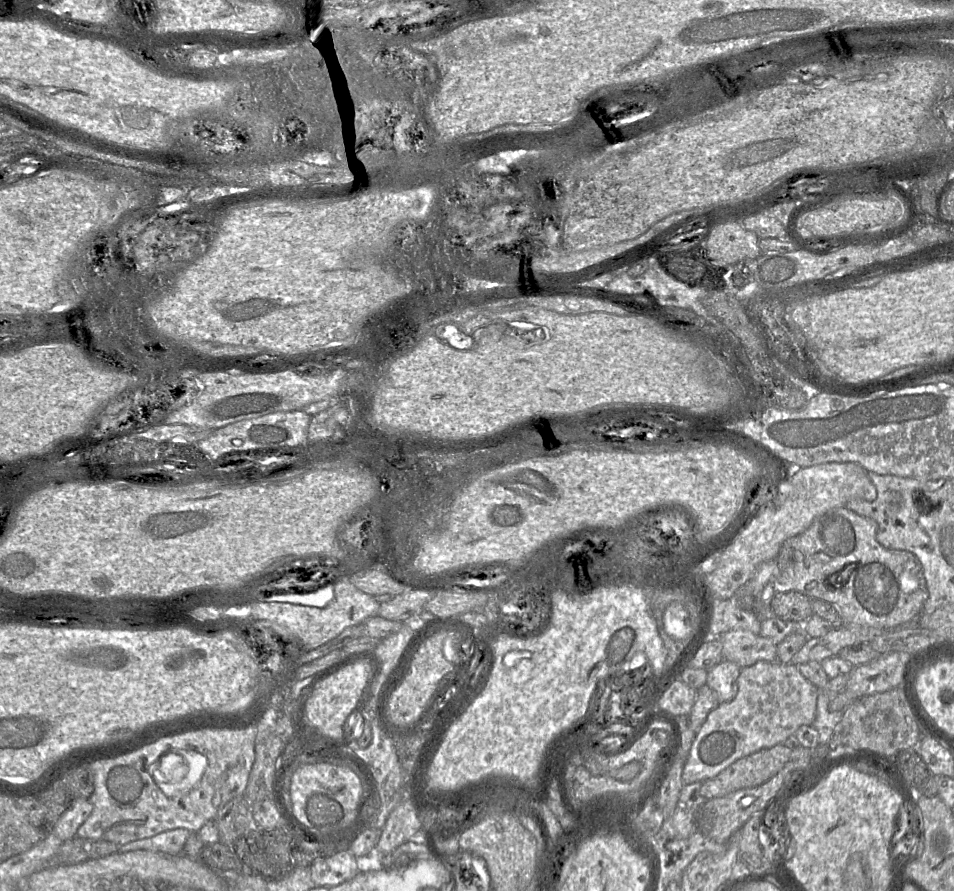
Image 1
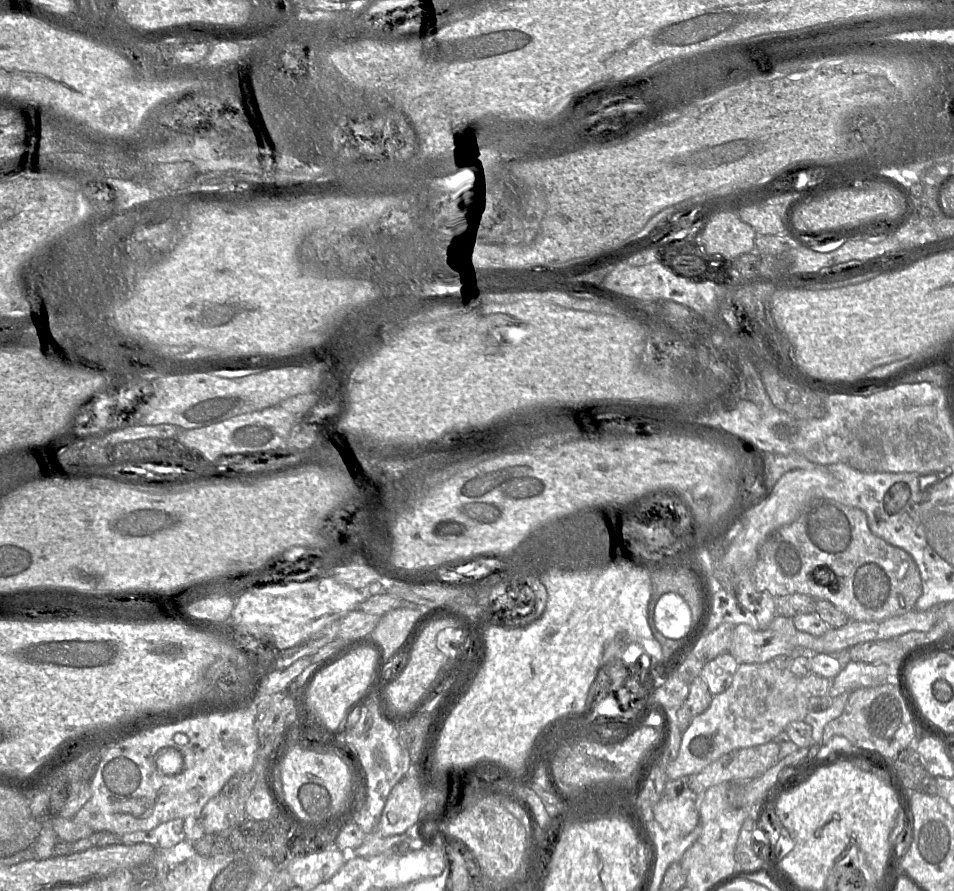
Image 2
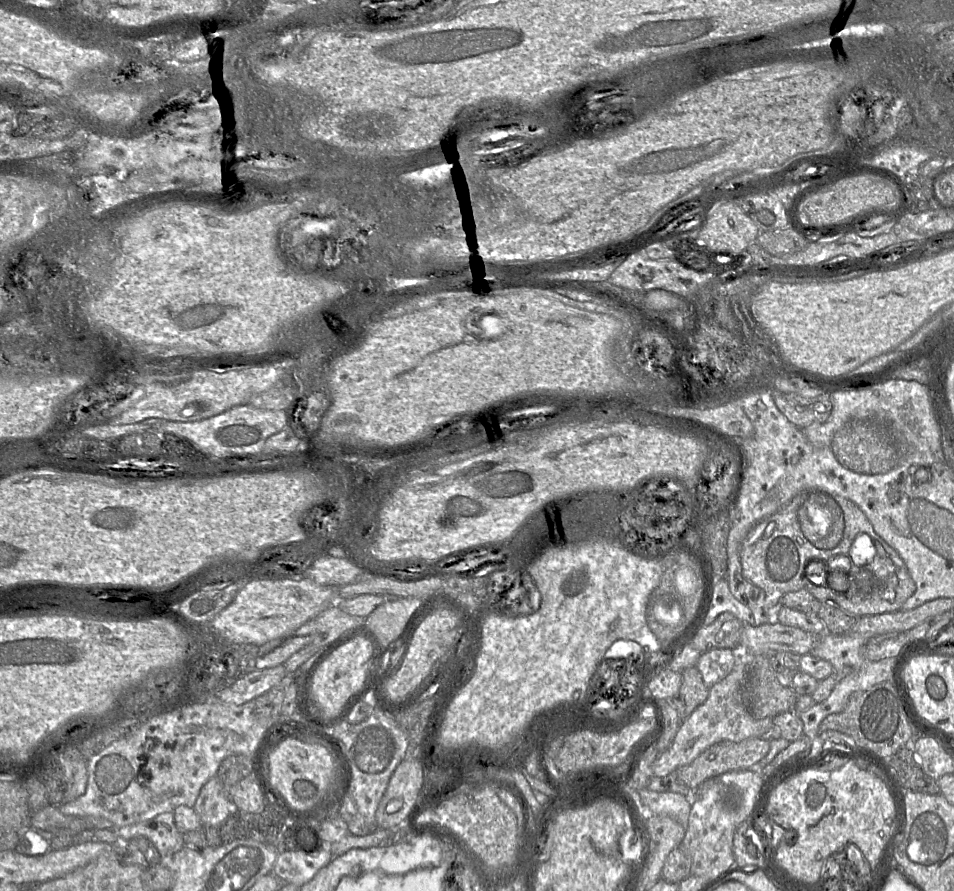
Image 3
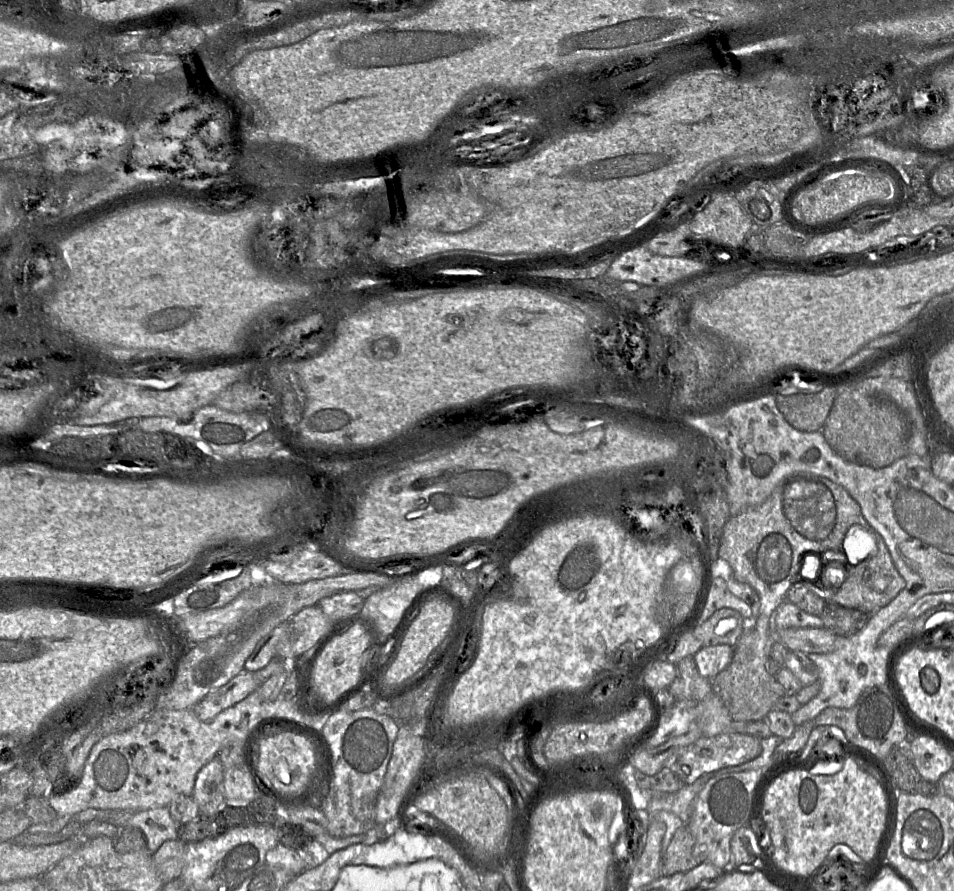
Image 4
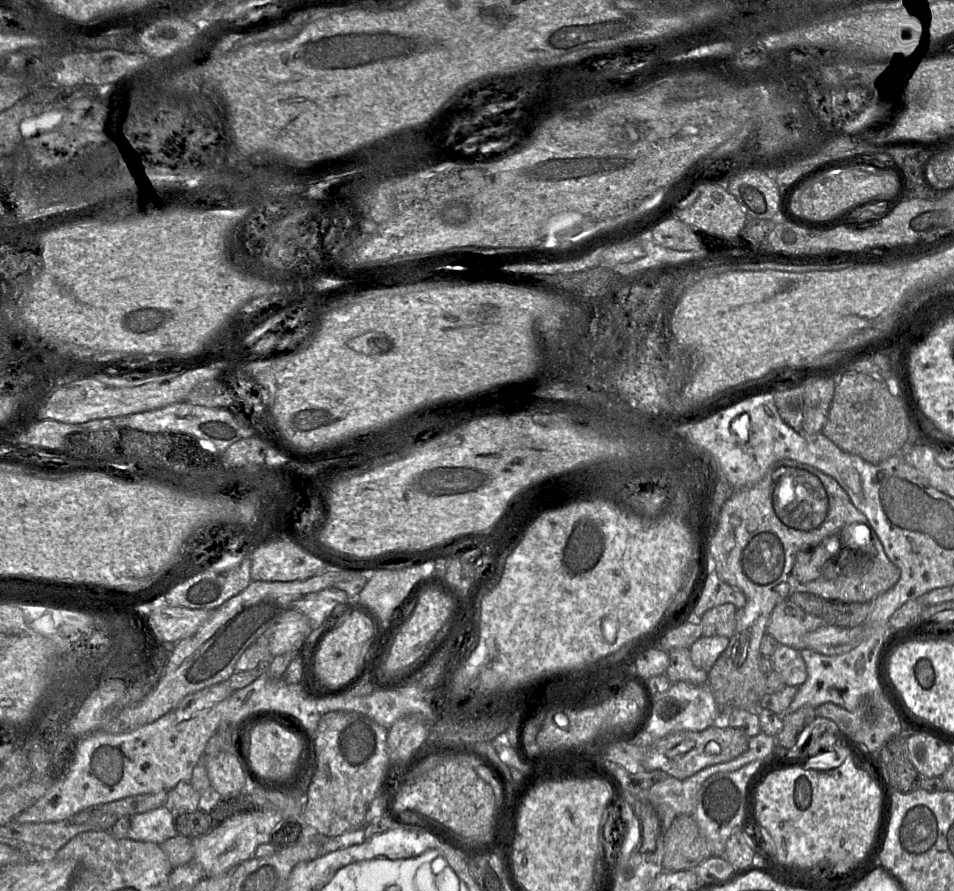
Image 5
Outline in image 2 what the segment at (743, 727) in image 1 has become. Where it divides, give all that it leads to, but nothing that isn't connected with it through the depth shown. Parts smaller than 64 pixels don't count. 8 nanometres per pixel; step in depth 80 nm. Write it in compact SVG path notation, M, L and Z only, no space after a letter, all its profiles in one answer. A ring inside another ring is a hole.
M772 662L739 663L729 688L713 695L709 707L694 717L682 733L678 755L666 767L668 779L698 773L732 750L770 742L790 722L803 721L812 696L799 689L799 679L789 669L779 669Z

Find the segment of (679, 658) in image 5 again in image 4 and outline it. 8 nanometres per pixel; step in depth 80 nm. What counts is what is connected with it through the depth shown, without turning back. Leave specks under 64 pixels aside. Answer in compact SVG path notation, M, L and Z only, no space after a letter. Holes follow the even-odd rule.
M693 656L684 657L674 665L676 677L669 688L676 701L702 701L712 693L710 680L699 673Z

